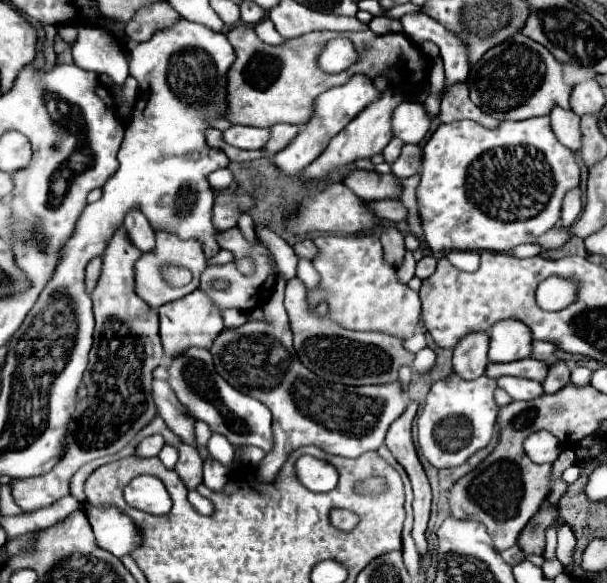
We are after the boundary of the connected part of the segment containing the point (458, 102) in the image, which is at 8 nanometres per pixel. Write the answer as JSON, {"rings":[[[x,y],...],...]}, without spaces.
{"rings":[[[453,85],[445,93],[443,111],[439,113],[439,119],[441,119],[441,123],[453,123],[453,121],[459,121],[459,119],[471,119],[471,121],[481,123],[483,127],[493,127],[495,123],[499,123],[497,119],[489,117],[479,107],[475,107],[475,103],[469,99],[467,85]]]}

